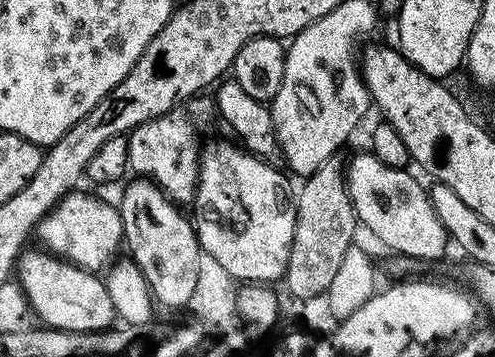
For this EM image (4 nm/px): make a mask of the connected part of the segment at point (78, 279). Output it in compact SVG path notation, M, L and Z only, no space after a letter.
M28 249L19 257L18 282L29 299L31 312L39 316L47 328L66 333L105 332L117 318L106 284L97 274L43 250Z

